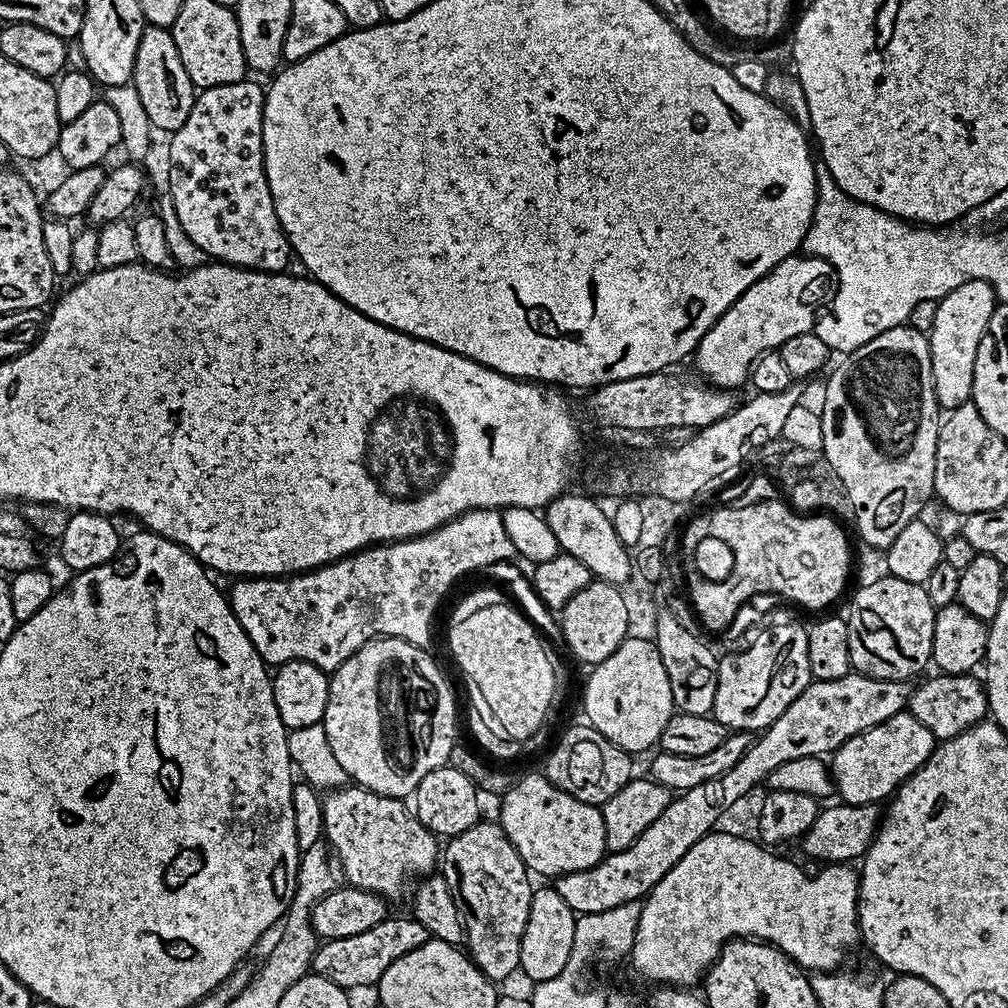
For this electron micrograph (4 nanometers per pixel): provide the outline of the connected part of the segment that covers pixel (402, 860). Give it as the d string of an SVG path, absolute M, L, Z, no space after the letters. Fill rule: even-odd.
M345 786L329 791L323 802L323 839L351 887L393 898L403 894L404 876L423 878L435 869L435 864L437 867L437 837L422 826L415 814L404 809L403 799L383 796L368 788Z

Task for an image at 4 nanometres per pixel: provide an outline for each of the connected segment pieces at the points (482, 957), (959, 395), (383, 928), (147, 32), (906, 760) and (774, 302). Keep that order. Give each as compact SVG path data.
M477 822L470 830L462 830L462 834L451 837L442 848L442 875L450 894L460 908L464 922L464 939L466 952L476 969L493 982L500 982L515 968L520 967L520 951L522 950L522 934L526 930L526 918L530 918L530 902L534 884L531 884L528 867L522 862L518 850L506 838L499 823L484 824Z
M964 280L935 305L932 332L927 333L934 394L941 409L951 410L969 403L974 386L974 358L986 334L986 326L997 306L996 292L984 280Z
M392 914L387 920L378 922L378 926L362 930L362 934L323 941L314 954L311 971L345 990L354 986L379 985L382 974L386 974L386 970L390 970L390 966L394 966L398 958L410 954L410 950L418 950L418 946L422 946L429 938L426 926L422 926L422 922L418 922L410 914Z
M145 27L141 41L138 42L130 83L138 90L138 98L142 98L146 118L150 118L153 128L161 127L173 133L182 126L182 122L186 122L186 118L190 118L190 110L198 92L190 74L186 74L186 66L182 66L182 58L178 58L178 46L174 46L169 29Z
M905 710L894 718L850 738L830 756L830 771L835 791L846 804L875 804L887 801L896 789L927 762L938 741L918 718Z
M797 254L773 268L758 282L754 282L743 294L727 308L710 326L708 333L700 339L696 347L695 371L707 383L717 388L736 390L740 383L749 379L753 364L758 357L767 352L780 349L786 338L794 334L813 331L812 311L820 303L827 301L836 290L836 272L817 256Z

